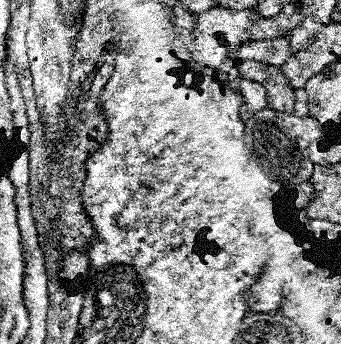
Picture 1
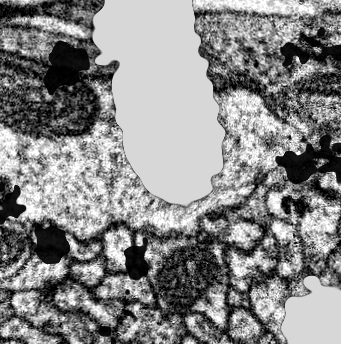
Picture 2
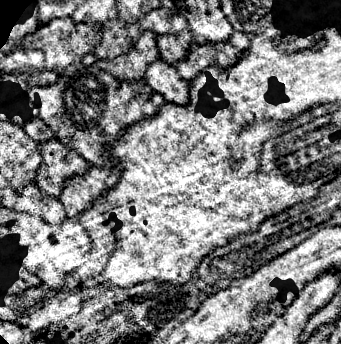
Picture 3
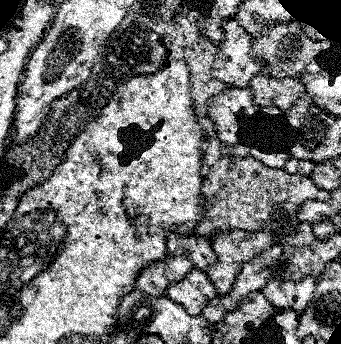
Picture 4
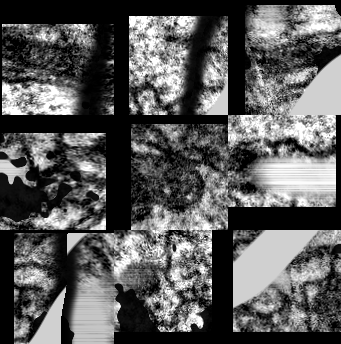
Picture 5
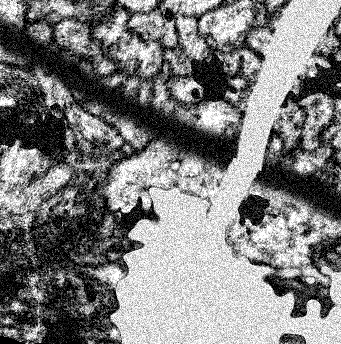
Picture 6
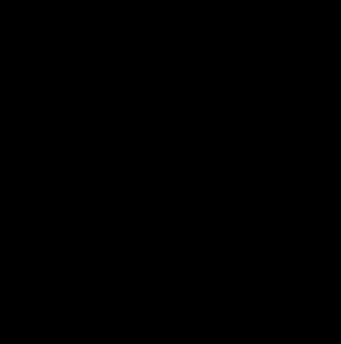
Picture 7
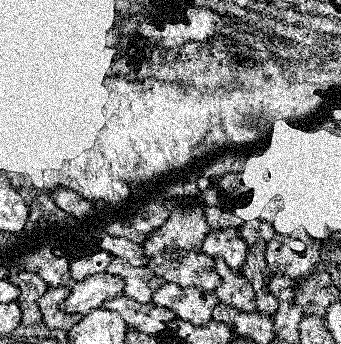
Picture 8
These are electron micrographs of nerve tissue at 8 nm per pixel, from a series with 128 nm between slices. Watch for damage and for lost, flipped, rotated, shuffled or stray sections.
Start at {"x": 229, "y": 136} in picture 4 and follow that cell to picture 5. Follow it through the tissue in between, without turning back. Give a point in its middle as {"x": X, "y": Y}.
{"x": 213, "y": 69}

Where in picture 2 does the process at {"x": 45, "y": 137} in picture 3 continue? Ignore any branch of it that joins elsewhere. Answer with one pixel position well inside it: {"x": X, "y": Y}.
{"x": 236, "y": 299}

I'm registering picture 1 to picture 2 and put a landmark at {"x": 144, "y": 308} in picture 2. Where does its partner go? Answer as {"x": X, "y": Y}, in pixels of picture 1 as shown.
{"x": 311, "y": 196}

